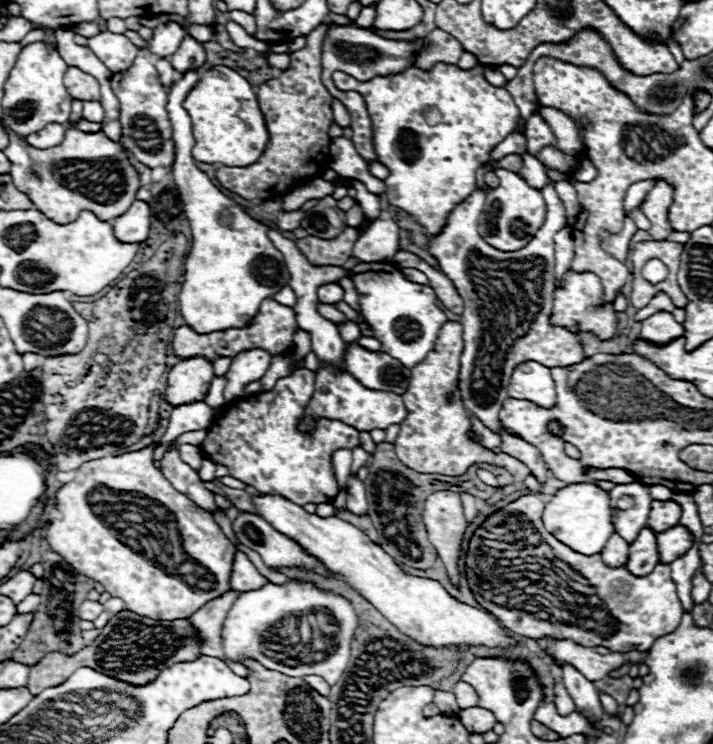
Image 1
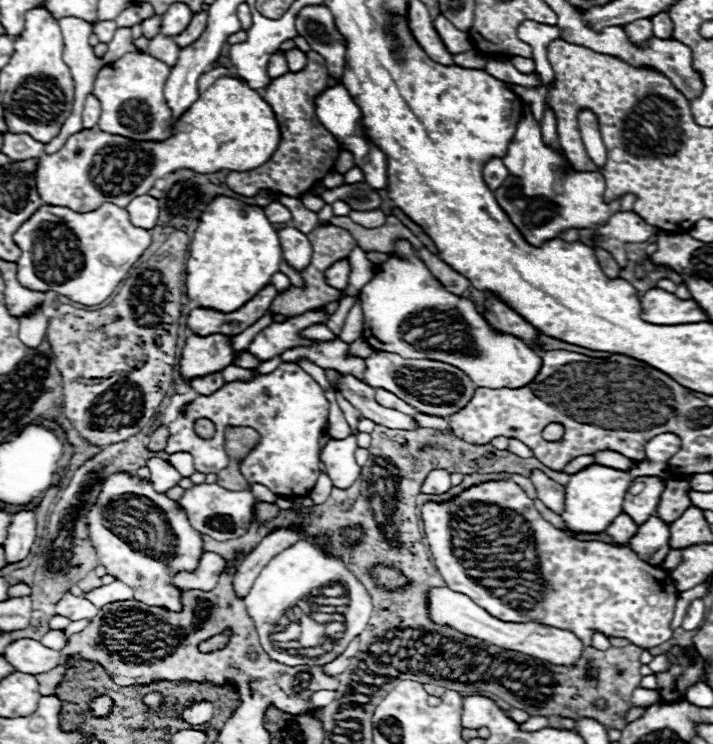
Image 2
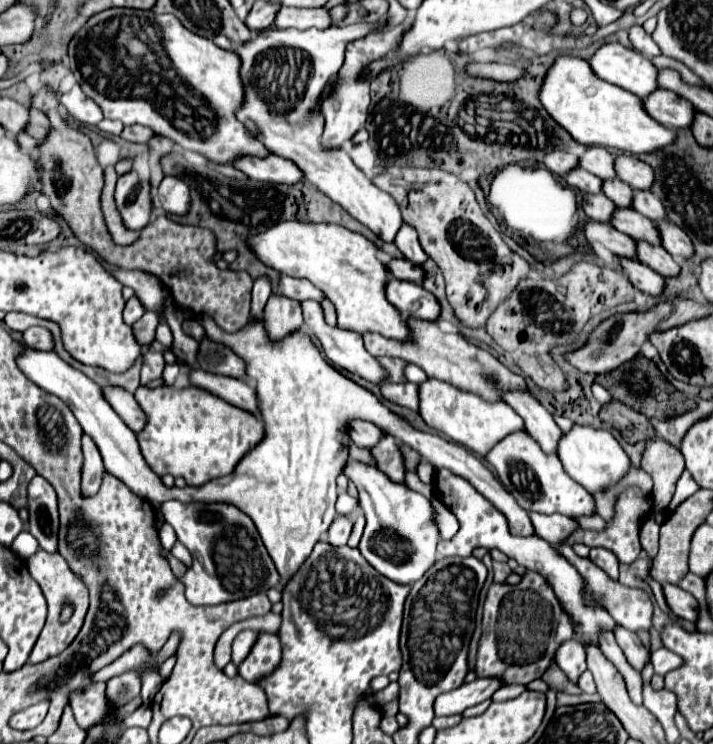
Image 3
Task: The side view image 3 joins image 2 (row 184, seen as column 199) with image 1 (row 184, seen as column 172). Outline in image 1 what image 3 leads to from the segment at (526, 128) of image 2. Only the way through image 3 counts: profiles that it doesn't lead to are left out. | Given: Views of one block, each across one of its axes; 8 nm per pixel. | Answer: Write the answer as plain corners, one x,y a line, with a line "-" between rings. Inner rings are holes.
496,170
496,174
500,178
500,186
486,196
486,204
478,222
478,234
492,248
514,252
524,248
534,238
534,232
538,232
538,228
544,224
546,202
542,198
542,192
528,186
526,180
516,172

